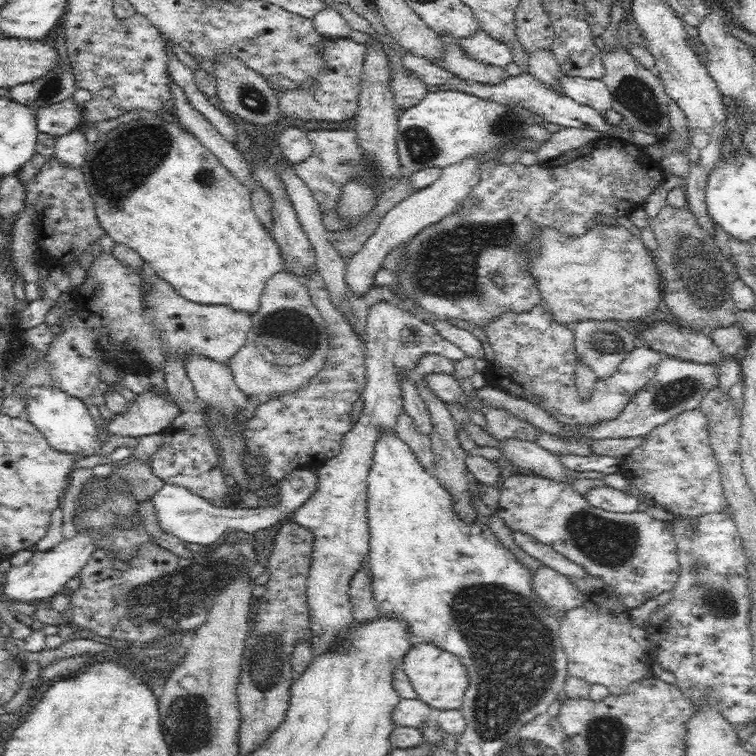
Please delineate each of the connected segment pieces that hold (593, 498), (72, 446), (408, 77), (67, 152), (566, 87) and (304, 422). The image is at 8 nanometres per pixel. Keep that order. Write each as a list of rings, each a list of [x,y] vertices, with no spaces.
[[[608,485],[596,487],[584,497],[590,505],[610,512],[636,512],[642,508],[636,497]]]
[[[54,385],[52,388],[30,387],[26,393],[24,416],[42,432],[53,449],[82,458],[101,452],[103,443],[97,431],[98,424],[90,417],[82,399],[70,396]]]
[[[390,62],[389,67],[392,74],[390,87],[392,87],[392,93],[394,93],[399,112],[419,104],[420,100],[429,94],[427,85],[416,73],[406,71],[392,62]]]
[[[73,130],[57,137],[55,158],[68,168],[82,168],[88,153],[88,142],[80,130]]]
[[[562,76],[562,93],[580,104],[590,106],[603,115],[613,109],[613,97],[601,79],[588,79],[580,76]]]
[[[316,270],[303,281],[329,334],[328,358],[322,370],[305,387],[258,405],[254,416],[244,423],[243,430],[247,448],[253,456],[259,456],[265,476],[275,484],[293,470],[319,468],[328,458],[338,456],[340,442],[344,434],[350,432],[352,406],[362,398],[366,386],[365,343],[330,300],[330,293],[320,273]]]

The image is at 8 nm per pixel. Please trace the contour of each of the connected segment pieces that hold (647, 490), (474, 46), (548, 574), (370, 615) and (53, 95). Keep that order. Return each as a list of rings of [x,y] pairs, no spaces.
[[[684,410],[653,428],[640,446],[622,458],[619,470],[642,496],[672,511],[676,518],[695,519],[703,514],[728,511],[719,462],[708,436],[708,421],[702,411]]]
[[[478,28],[473,35],[461,39],[458,45],[466,51],[466,55],[470,59],[480,63],[505,68],[507,64],[514,60],[510,43],[502,43],[492,38],[481,28]]]
[[[545,565],[533,574],[533,588],[539,599],[547,606],[546,611],[556,618],[558,617],[555,612],[564,616],[567,610],[586,603],[585,594],[580,592],[576,584]]]
[[[364,564],[356,572],[356,576],[350,584],[349,596],[356,624],[368,624],[380,616],[379,610],[375,606],[373,582],[368,564]]]
[[[63,23],[56,26],[49,38],[54,42],[54,47],[58,49],[60,55],[58,68],[50,70],[40,79],[14,86],[8,94],[10,99],[30,107],[34,115],[44,106],[56,105],[72,98],[73,92],[77,89],[74,73],[67,57]]]

